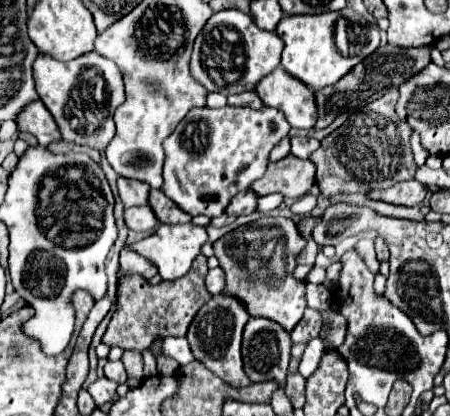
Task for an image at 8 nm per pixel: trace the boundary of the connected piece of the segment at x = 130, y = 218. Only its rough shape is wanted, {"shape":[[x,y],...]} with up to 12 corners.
{"shape":[[149,205],[125,209],[133,231],[151,231],[157,217]]}

